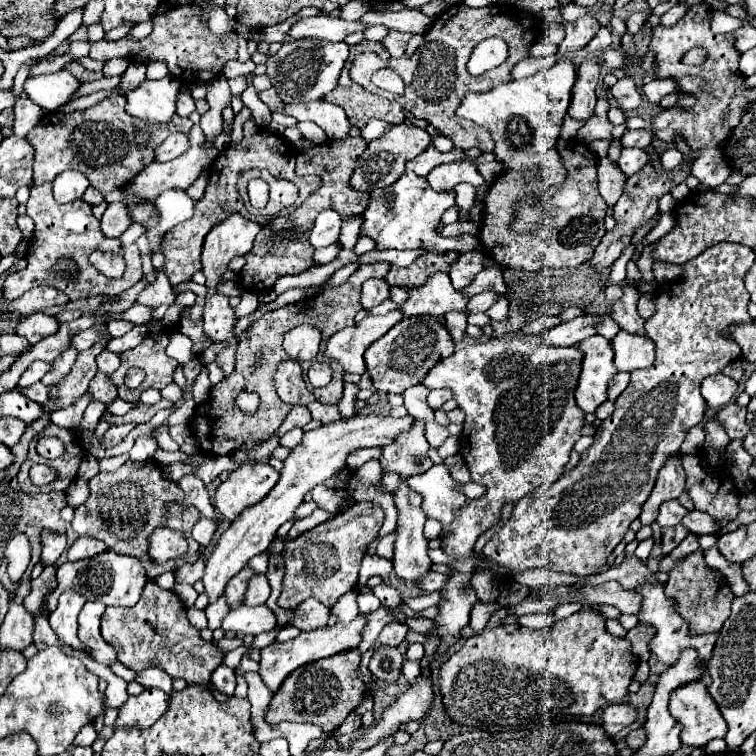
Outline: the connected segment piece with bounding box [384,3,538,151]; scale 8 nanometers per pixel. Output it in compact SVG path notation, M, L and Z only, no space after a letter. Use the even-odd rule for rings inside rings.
M462 3L452 5L442 15L438 15L434 19L432 27L424 35L424 43L420 45L420 49L412 57L404 55L400 59L390 59L386 63L390 69L394 69L402 77L402 81L406 83L406 93L402 97L396 97L392 93L388 93L384 97L398 101L416 119L426 119L442 135L450 137L454 147L460 147L460 149L478 147L480 151L492 151L494 145L492 145L490 133L472 121L456 117L454 111L466 93L488 91L488 89L494 89L502 83L508 83L512 65L516 65L520 59L524 59L528 55L528 47L536 39L538 39L538 33L534 29L532 15L514 7L514 5L496 3L496 5L482 7L482 9L470 9ZM490 37L500 37L506 41L508 59L500 67L488 71L486 75L472 77L466 69L466 63L468 63L474 47L480 41L490 39Z

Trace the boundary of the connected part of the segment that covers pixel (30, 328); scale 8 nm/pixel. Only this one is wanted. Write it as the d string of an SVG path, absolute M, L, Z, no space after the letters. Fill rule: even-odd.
M34 313L16 327L16 333L26 337L30 345L36 345L38 341L42 341L44 337L56 331L58 331L58 319L52 315L44 315L44 313Z

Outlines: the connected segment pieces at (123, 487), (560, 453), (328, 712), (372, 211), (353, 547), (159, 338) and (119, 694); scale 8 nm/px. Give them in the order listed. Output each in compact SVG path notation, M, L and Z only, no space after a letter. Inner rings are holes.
M154 459L148 461L127 461L118 471L112 473L98 473L90 479L90 499L74 509L72 517L72 529L80 535L90 535L96 539L102 539L108 549L116 553L126 553L132 557L138 557L144 561L144 567L152 567L152 561L148 559L146 547L148 547L148 535L156 527L170 527L180 529L186 533L192 545L192 527L200 519L200 511L196 507L188 507L182 517L172 517L170 513L164 513L164 505L168 501L184 501L184 491L170 479L164 477L164 473L158 469Z
M510 331L486 343L476 343L476 345L456 349L450 357L444 357L442 361L438 361L438 365L432 367L430 373L420 381L420 385L428 387L430 391L440 387L452 389L458 407L466 415L464 429L460 435L460 455L464 457L464 463L472 475L472 481L488 487L488 493L484 497L474 499L470 505L460 509L456 521L450 525L450 533L444 535L442 549L448 555L456 557L456 561L450 563L456 575L452 575L448 585L444 587L446 603L438 605L440 615L436 617L436 621L440 627L434 635L440 635L444 639L444 645L438 649L434 659L444 655L456 643L460 629L468 625L472 605L478 601L470 587L470 577L474 573L474 561L470 559L470 553L474 549L478 535L498 523L504 501L518 501L526 493L534 491L536 487L552 485L554 481L558 481L564 465L568 463L574 443L582 437L580 431L584 427L584 411L574 401L580 363L582 363L582 353L576 347L552 347L548 345L548 341L544 341L544 331L538 335L520 335Z
M348 649L344 653L336 653L328 659L320 659L308 663L282 683L280 691L274 693L272 703L266 711L266 721L276 725L280 721L296 721L296 723L312 723L322 727L324 733L336 731L344 719L362 703L366 695L366 685L356 677L356 669L360 667L360 651Z
M404 173L396 183L392 183L388 189L374 189L370 193L370 203L368 203L368 209L364 211L364 225L362 225L362 233L376 239L376 249L424 249L424 251L432 251L432 253L444 253L444 251L458 251L458 253L464 253L464 251L472 251L478 247L478 239L470 239L470 235L460 235L460 237L450 237L450 239L444 239L438 231L436 231L436 225L440 223L440 217L446 209L454 207L456 205L456 193L450 191L450 193L436 193L426 177L416 177L414 173Z
M360 501L334 519L316 525L292 541L286 541L282 551L286 573L278 605L282 609L296 609L308 597L316 597L324 607L330 609L340 599L340 595L356 587L360 561L366 555L368 545L378 537L382 523L384 511L372 503Z
M152 333L138 347L120 353L120 367L110 375L110 381L118 387L118 397L124 401L138 401L140 393L148 387L164 389L172 383L172 373L178 367L176 359L166 355L168 335ZM130 367L142 367L146 371L146 379L138 389L128 389L124 385L124 375Z
M60 645L60 647L62 647L62 651L64 651L64 653L80 657L80 661L86 665L86 669L88 669L90 673L94 673L94 675L98 675L98 677L102 677L102 679L107 681L108 686L105 690L106 703L104 704L104 711L110 707L119 708L127 702L129 695L127 693L126 681L113 674L106 665L96 663L96 661L90 661L90 659L86 659L86 657L82 657L82 653L74 653L74 651L70 651L70 649L68 649L68 647L64 647L64 645Z

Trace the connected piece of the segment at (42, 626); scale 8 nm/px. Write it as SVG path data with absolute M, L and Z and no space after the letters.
M36 617L36 629L34 629L34 643L46 643L46 645L60 645L58 637L52 633L52 627L48 625L46 617Z

